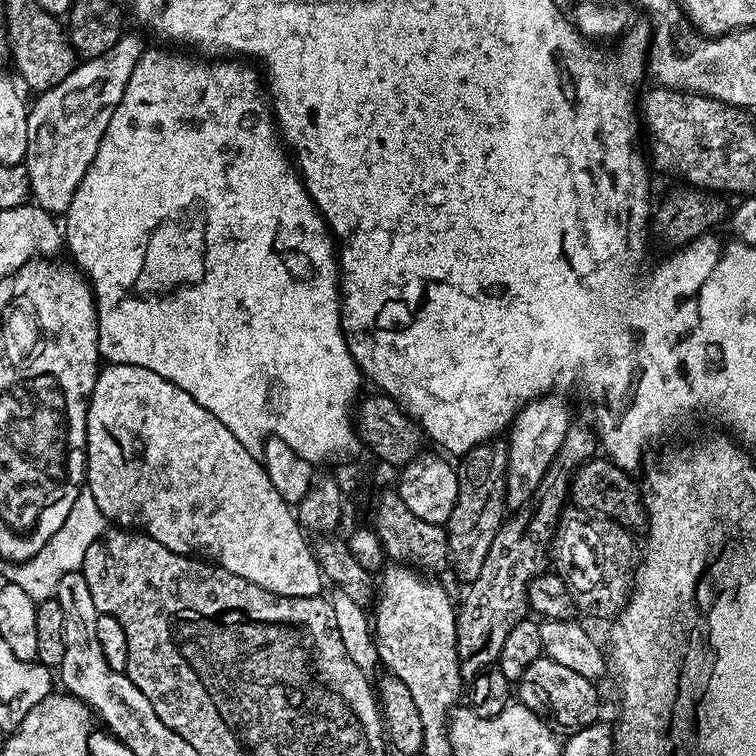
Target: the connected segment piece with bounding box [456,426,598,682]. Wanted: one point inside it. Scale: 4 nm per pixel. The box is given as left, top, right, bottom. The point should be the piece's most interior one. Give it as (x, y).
(497, 602)

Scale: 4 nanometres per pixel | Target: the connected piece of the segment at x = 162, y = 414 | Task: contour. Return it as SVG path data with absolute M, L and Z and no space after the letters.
M105 363L96 373L92 397L88 399L88 413L86 414L86 438L88 450L86 453L86 486L94 494L98 509L102 510L108 522L116 526L123 526L128 530L139 530L145 536L154 538L166 546L166 550L178 553L179 556L207 557L219 567L230 570L230 574L238 574L238 578L246 578L254 586L262 586L279 596L293 596L306 598L307 596L321 595L326 581L324 573L320 571L320 564L316 561L313 545L308 544L305 529L301 528L300 521L290 505L284 501L282 494L274 490L270 478L266 474L263 463L206 410L206 406L198 406L182 386L174 386L162 374L154 374L154 370L146 370L146 366L130 366L129 364Z

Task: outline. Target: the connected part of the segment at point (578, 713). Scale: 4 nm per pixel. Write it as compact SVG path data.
M541 655L526 667L518 681L518 700L537 716L547 718L557 729L565 728L565 733L571 734L582 730L585 724L597 723L595 712L600 696L595 687L597 685L582 678L582 674L554 662L549 656Z

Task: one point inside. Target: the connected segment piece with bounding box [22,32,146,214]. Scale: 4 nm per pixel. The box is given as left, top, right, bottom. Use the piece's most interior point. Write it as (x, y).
(67, 123)

